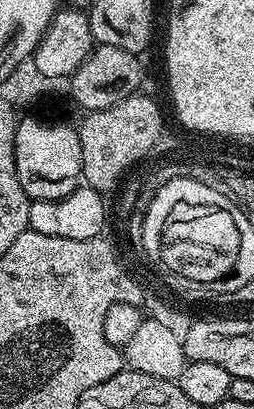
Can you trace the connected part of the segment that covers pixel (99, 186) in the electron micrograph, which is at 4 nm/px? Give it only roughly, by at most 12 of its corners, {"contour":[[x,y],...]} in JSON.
{"contour":[[128,95],[79,123],[84,182],[110,193],[157,135]]}

